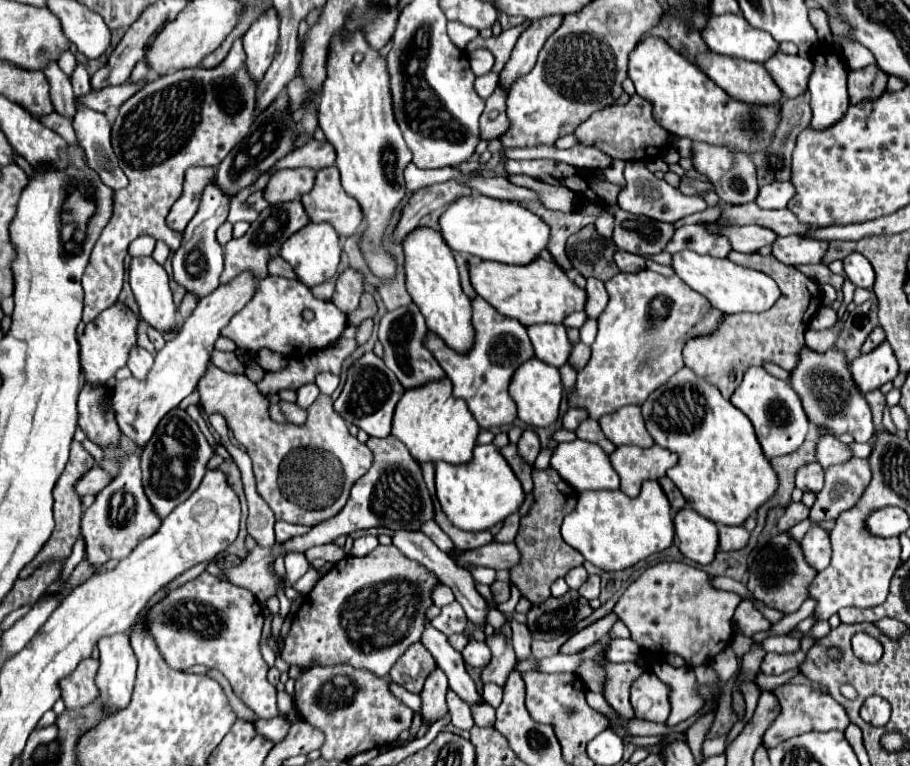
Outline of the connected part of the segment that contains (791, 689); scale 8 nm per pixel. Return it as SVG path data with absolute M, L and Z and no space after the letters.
M783 684L783 686L777 686L773 690L773 694L775 694L775 698L781 704L781 712L779 712L779 716L771 722L771 726L763 734L763 746L765 748L779 746L781 742L785 742L785 740L789 740L793 736L811 732L811 730L823 730L823 732L827 732L827 730L841 730L843 732L851 724L845 708L835 698L831 698L831 694L821 692L817 688Z

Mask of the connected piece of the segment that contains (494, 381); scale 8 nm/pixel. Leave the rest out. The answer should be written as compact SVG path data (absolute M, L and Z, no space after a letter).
M481 296L473 300L473 326L475 326L475 346L467 356L447 348L443 340L433 334L427 336L427 348L435 354L445 374L449 374L455 398L463 398L467 402L471 414L475 416L477 424L483 430L513 424L513 420L517 418L517 410L513 398L507 392L511 374L515 372L515 368L519 368L523 362L535 356L531 350L531 342L527 338L527 328L521 322L499 314Z

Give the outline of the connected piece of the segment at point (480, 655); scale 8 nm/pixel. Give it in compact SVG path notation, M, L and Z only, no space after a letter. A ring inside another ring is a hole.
M469 640L467 646L461 652L465 664L473 666L473 668L483 668L491 662L491 650L485 642L477 642L477 640Z

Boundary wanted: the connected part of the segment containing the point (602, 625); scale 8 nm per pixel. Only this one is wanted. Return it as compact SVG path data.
M611 612L611 614L607 614L605 618L601 618L599 622L593 622L591 626L587 626L587 628L583 628L581 632L573 634L573 636L561 646L561 654L579 654L579 652L585 650L587 646L591 646L591 644L595 644L597 640L601 640L603 636L607 636L609 630L611 630L611 626L613 626L617 620L619 620L619 618Z

